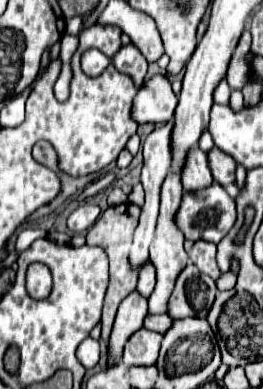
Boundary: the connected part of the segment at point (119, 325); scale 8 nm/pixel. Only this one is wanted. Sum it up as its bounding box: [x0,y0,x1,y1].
[107,291,147,367]

